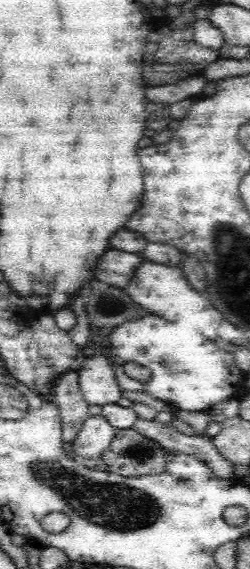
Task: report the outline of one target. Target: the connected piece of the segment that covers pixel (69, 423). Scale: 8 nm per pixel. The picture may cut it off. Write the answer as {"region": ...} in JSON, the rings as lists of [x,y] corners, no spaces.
{"region":[[[76,367],[64,374],[59,380],[53,381],[49,400],[55,402],[61,416],[61,437],[63,442],[71,443],[81,431],[89,418],[88,403],[83,397],[78,382]]]}

